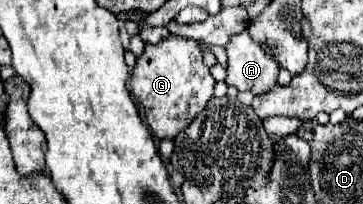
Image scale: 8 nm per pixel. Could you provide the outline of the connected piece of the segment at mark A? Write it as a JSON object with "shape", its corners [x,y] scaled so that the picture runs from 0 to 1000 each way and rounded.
{"shape":[[[669,152],[636,191],[625,221],[631,319],[625,319],[625,417],[653,426],[658,446],[691,446],[719,466],[747,446],[763,407],[769,328],[763,309],[702,211],[686,152]]]}

